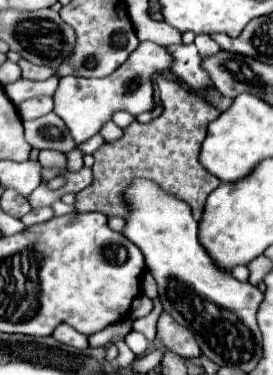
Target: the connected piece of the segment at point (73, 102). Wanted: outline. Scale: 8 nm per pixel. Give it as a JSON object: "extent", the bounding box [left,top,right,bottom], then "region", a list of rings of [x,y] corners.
{"extent":[53,42,173,144],"region":[[[141,42],[137,50],[129,54],[129,58],[107,78],[79,78],[79,76],[63,76],[59,78],[59,88],[53,96],[55,100],[55,114],[63,118],[75,142],[83,144],[91,136],[95,136],[115,112],[127,110],[129,114],[137,116],[141,112],[153,110],[153,78],[161,72],[171,70],[173,58],[167,48],[157,46],[153,42]]]}

